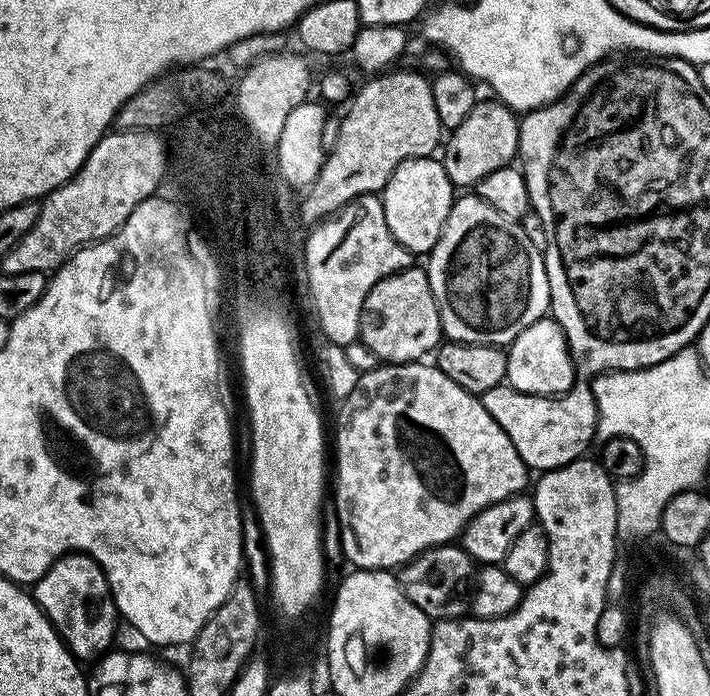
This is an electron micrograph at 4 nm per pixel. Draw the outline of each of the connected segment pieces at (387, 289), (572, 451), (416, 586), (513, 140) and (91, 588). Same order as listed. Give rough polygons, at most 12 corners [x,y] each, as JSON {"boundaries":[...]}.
{"boundaries":[[[428,273],[383,276],[359,343],[377,361],[420,362],[444,331]],[[587,383],[560,397],[481,396],[529,469],[581,459],[596,436]],[[427,548],[395,578],[433,622],[469,611],[474,561]],[[495,98],[443,145],[457,189],[472,190],[520,150],[517,113]],[[69,552],[36,581],[36,604],[77,661],[113,647],[104,570]]]}

